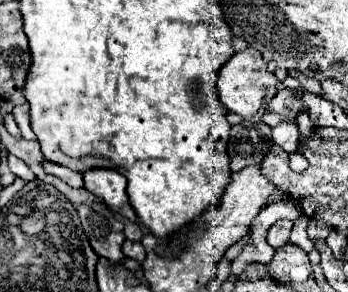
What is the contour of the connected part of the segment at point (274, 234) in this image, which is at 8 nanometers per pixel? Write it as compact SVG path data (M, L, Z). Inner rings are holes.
M278 222L278 224L274 224L272 228L270 228L270 232L268 232L268 244L270 246L274 246L274 248L280 248L282 244L286 244L288 242L288 238L290 238L290 230L292 228L292 224L288 222Z

